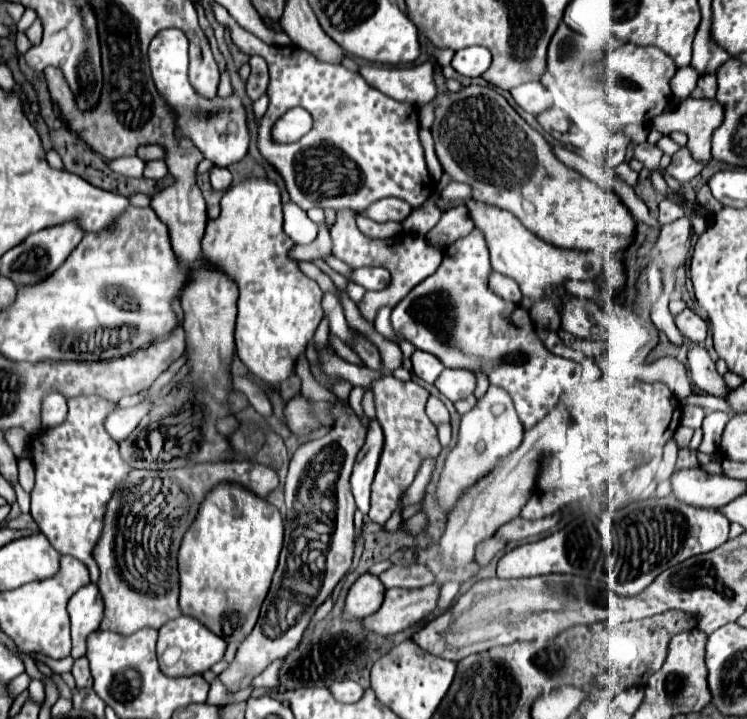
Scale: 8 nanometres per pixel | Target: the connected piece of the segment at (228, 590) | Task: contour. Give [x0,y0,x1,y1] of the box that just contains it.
[177,482,283,642]

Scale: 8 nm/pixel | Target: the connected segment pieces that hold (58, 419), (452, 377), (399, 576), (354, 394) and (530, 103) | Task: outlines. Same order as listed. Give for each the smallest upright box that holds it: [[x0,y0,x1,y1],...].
[[41,392,67,428],[435,368,477,402],[379,564,433,588],[349,387,370,427],[511,82,553,116]]

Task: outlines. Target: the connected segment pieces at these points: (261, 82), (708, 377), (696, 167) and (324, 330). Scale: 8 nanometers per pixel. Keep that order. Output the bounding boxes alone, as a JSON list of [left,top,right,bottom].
[[246,56,269,100],[683,338,729,398],[667,148,703,182],[313,316,329,346]]

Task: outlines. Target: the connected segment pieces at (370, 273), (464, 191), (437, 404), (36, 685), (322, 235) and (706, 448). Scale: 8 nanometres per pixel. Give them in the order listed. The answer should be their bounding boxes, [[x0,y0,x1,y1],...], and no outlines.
[[351,268,391,290],[441,182,471,200],[427,396,449,424],[29,680,45,702],[289,223,331,260],[699,412,729,454]]

